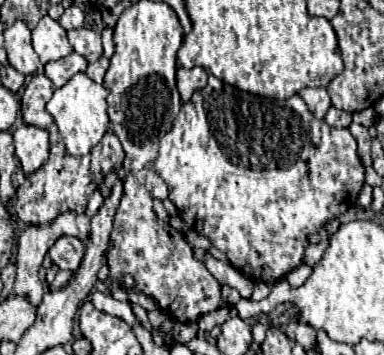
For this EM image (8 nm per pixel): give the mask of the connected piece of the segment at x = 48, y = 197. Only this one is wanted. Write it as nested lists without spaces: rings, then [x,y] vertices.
[[[52,126],[48,132],[50,132],[48,162],[40,170],[30,174],[26,178],[26,182],[18,188],[18,194],[16,194],[16,214],[24,224],[44,226],[44,224],[50,224],[56,216],[60,216],[64,212],[78,212],[78,214],[84,212],[86,202],[100,185],[96,186],[92,182],[92,174],[90,174],[92,156],[90,153],[82,158],[68,156],[64,150],[64,142],[58,134],[58,128]]]

